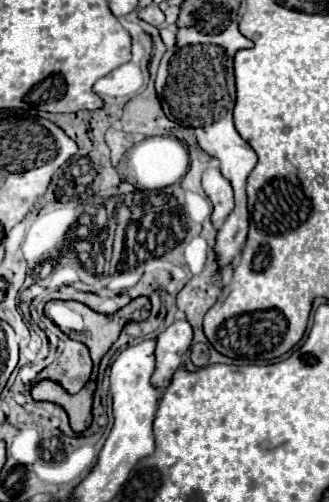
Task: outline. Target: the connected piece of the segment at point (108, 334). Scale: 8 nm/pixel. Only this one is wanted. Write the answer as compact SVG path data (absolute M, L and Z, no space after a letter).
M134 298L128 306L124 306L122 310L118 310L116 314L112 316L106 316L106 314L98 314L94 310L90 310L86 304L82 302L62 302L62 300L52 300L46 304L44 308L44 314L70 338L78 340L78 342L84 342L90 350L90 356L92 358L102 358L110 346L118 340L122 328L128 324L128 322L140 322L140 320L146 320L148 314L150 314L150 300L148 298Z

